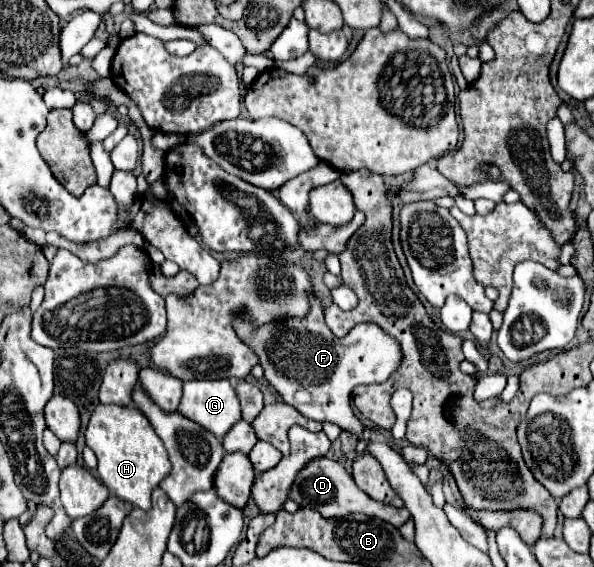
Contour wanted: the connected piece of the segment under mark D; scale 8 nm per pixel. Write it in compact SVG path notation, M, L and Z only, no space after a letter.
M326 457L310 461L298 473L298 477L294 481L294 487L290 491L290 499L294 499L300 507L316 509L324 517L344 517L348 513L360 513L360 515L368 515L368 517L380 517L382 521L392 523L394 527L400 527L410 517L406 507L398 509L398 507L390 507L390 505L384 505L384 503L378 503L378 501L370 499L362 489L358 489L352 475L340 463L330 461Z

